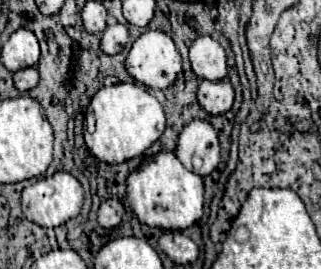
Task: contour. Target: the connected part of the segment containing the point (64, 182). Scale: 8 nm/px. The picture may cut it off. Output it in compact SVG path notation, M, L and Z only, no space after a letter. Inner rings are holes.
M58 171L52 177L42 177L42 179L34 181L32 185L24 187L24 191L22 191L22 213L28 221L32 221L40 227L58 227L58 225L66 223L68 219L72 219L80 213L82 203L84 203L82 183L66 171Z

